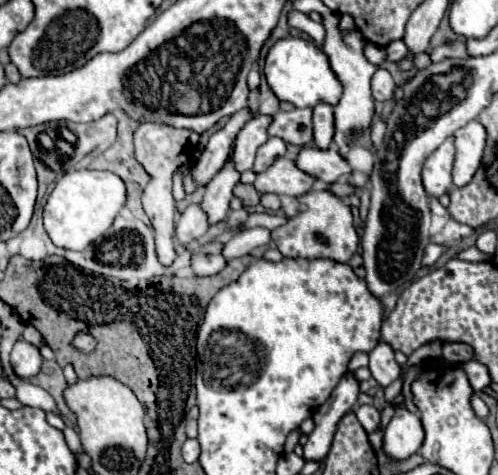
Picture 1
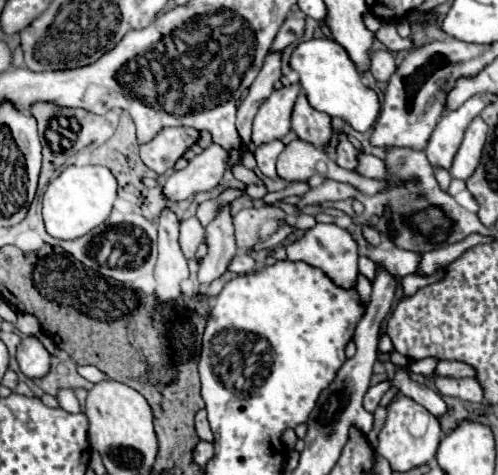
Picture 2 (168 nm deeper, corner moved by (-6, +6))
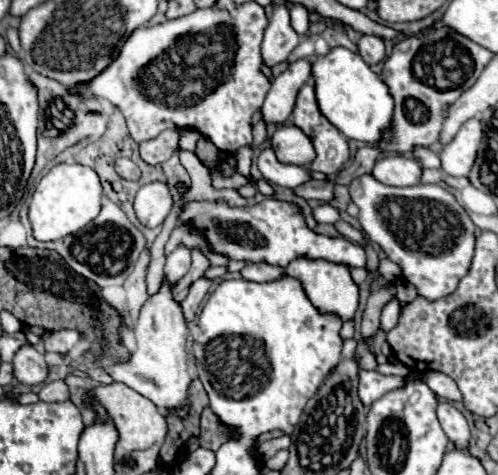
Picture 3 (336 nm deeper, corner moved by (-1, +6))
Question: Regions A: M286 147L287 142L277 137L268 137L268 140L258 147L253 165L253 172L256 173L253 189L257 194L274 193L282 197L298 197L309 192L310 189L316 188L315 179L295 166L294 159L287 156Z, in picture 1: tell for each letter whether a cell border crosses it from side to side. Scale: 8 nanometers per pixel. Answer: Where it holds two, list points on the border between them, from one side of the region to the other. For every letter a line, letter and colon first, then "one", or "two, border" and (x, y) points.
A: two, border (286, 156), (278, 157), (268, 167), (256, 174)

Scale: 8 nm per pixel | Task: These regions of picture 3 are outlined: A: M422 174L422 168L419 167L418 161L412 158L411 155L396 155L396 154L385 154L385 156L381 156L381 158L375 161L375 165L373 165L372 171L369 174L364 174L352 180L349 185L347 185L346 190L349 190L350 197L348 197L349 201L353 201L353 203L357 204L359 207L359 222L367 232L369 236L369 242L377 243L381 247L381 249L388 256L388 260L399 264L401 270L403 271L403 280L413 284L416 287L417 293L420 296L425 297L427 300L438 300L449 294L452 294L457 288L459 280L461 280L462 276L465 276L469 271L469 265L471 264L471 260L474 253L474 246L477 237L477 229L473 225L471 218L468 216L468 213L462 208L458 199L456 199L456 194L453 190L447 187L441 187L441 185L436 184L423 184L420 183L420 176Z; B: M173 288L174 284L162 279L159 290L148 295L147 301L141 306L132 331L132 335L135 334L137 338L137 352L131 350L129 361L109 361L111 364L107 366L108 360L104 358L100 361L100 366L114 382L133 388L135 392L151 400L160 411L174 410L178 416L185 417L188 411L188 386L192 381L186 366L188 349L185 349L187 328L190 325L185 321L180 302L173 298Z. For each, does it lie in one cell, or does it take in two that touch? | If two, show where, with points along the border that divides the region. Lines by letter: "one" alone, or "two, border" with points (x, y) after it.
A: two, border (370, 175), (387, 185), (408, 186), (420, 183)
B: one

